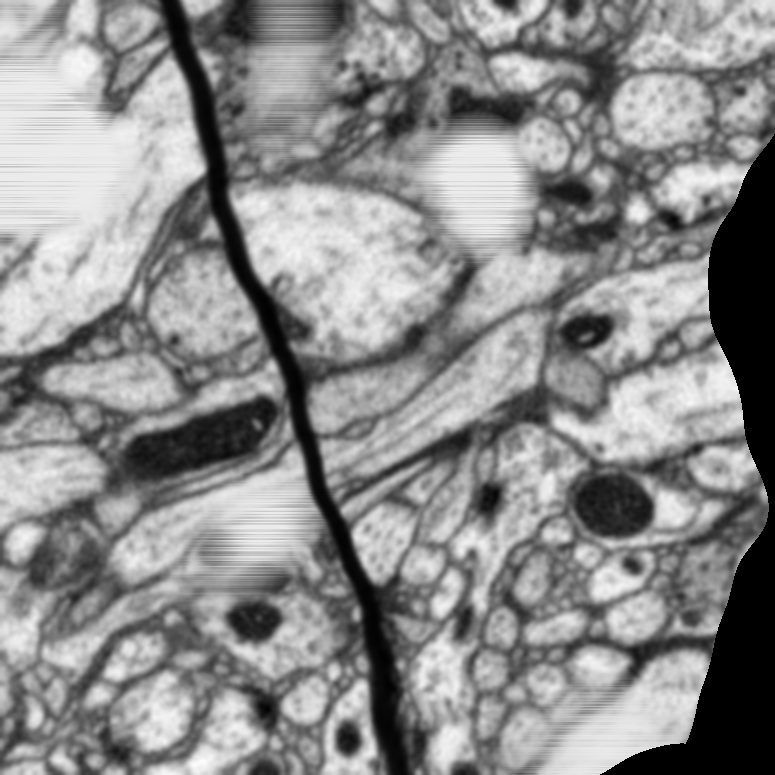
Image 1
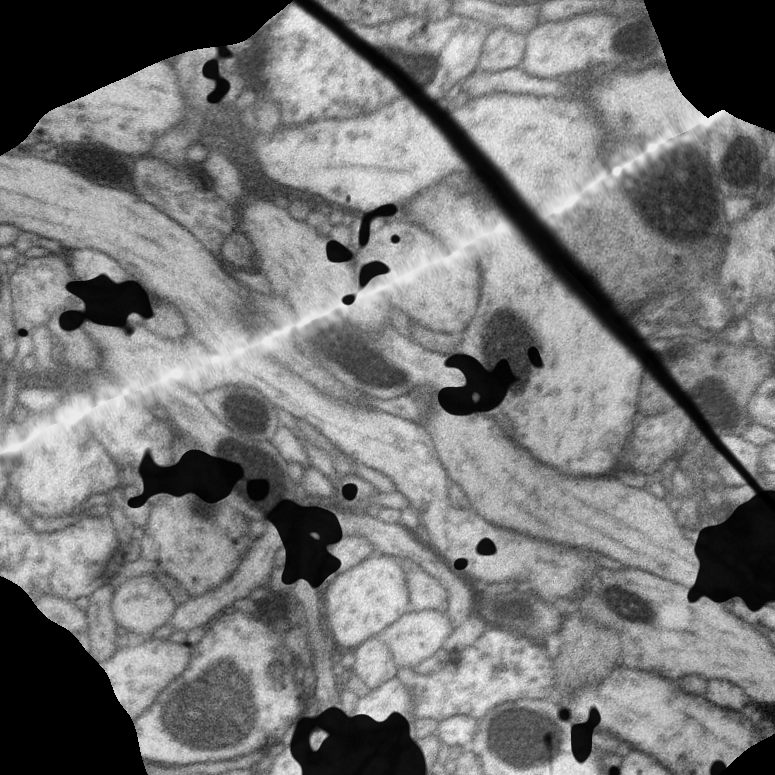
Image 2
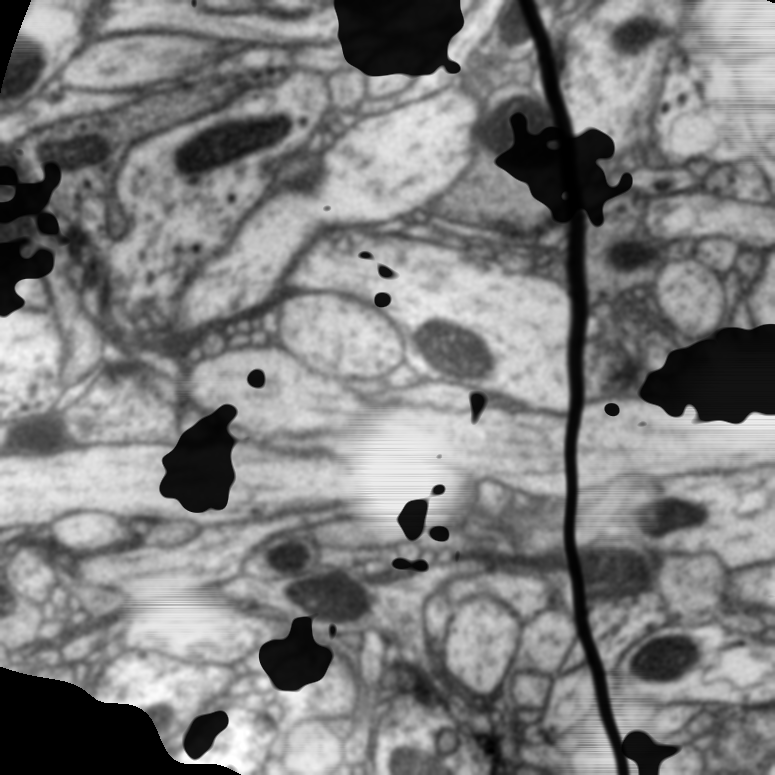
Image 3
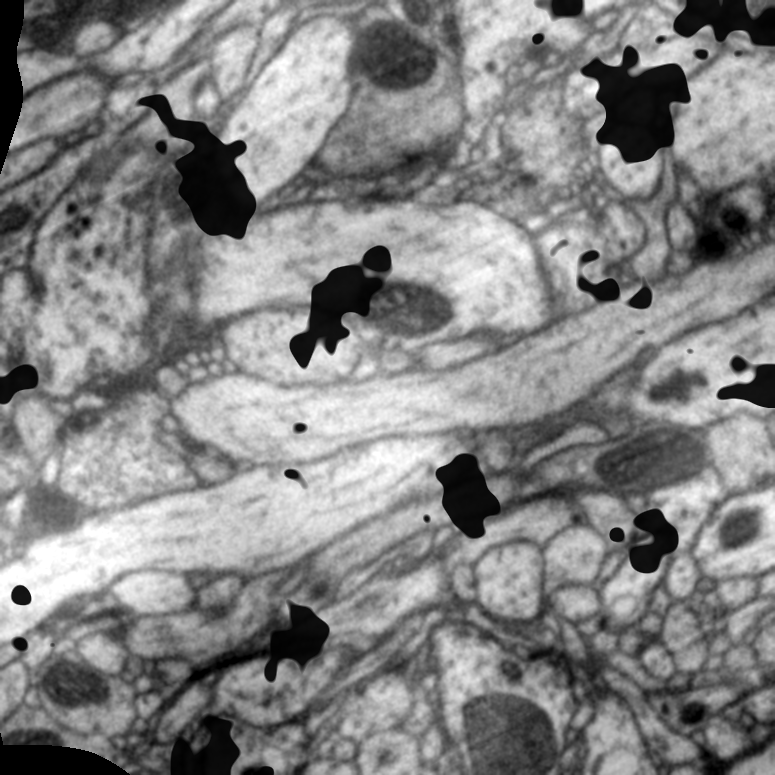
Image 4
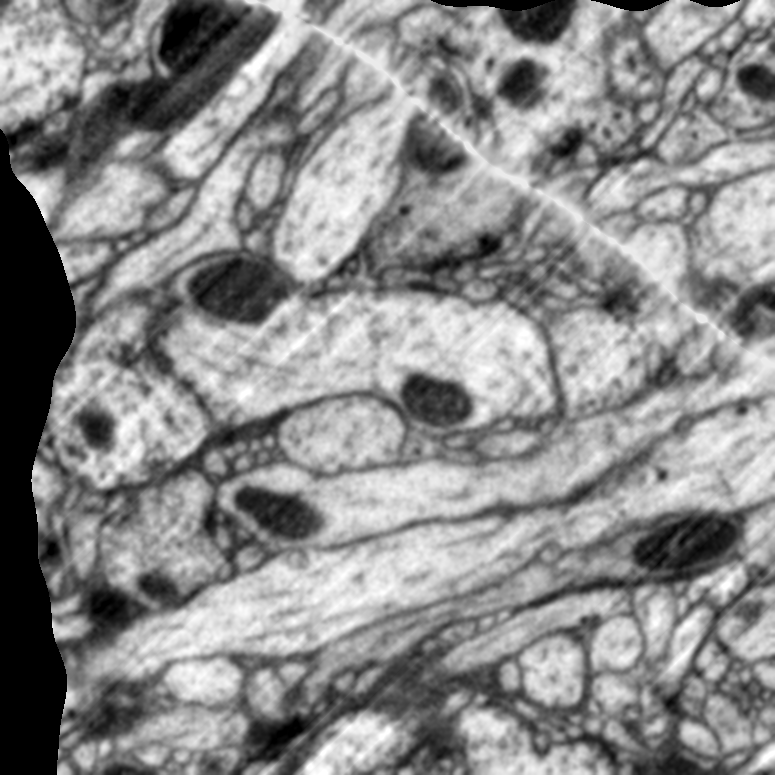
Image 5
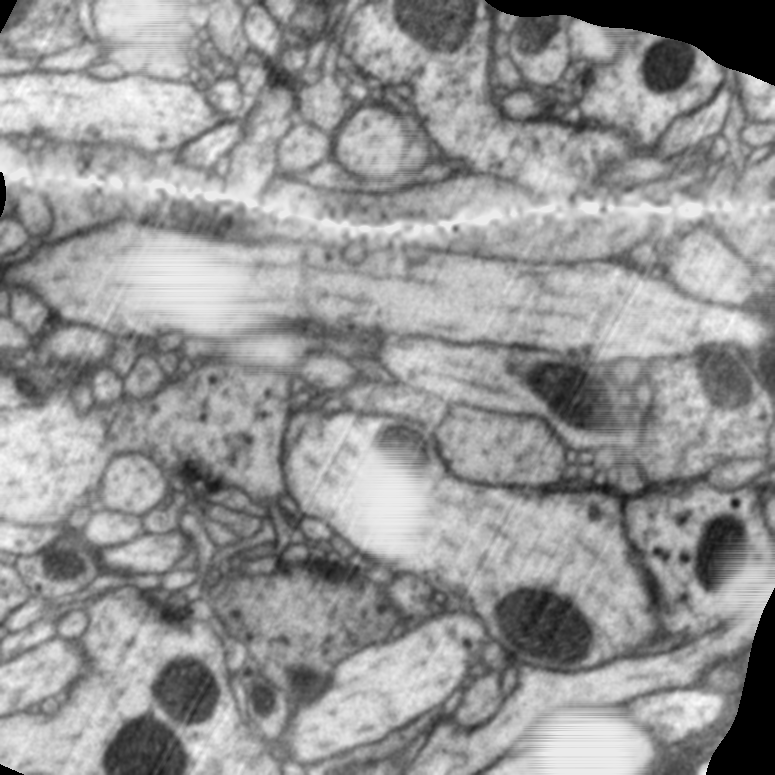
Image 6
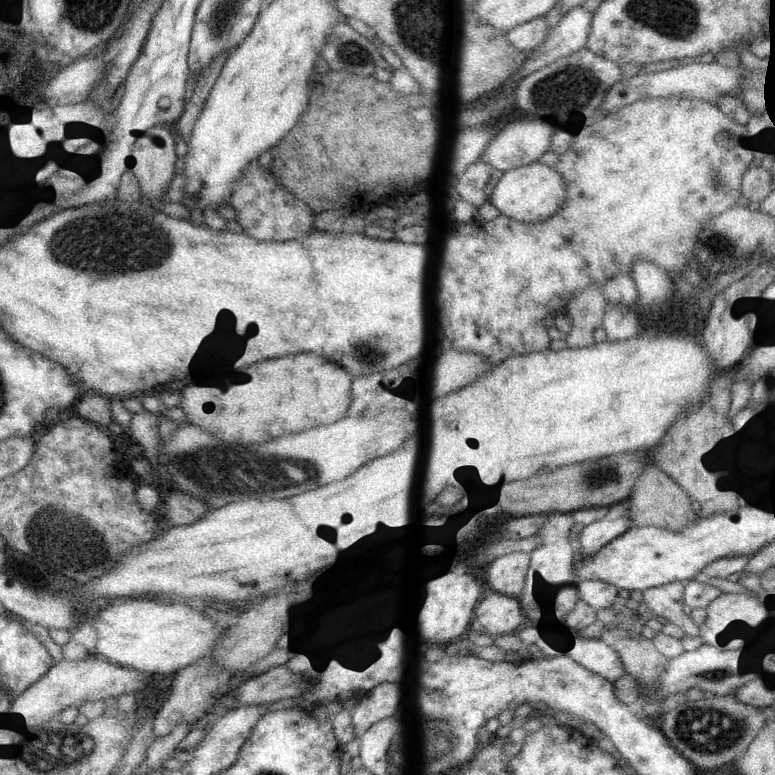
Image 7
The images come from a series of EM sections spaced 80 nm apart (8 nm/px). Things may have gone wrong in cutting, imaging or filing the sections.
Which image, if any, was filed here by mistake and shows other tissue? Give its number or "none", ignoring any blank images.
none

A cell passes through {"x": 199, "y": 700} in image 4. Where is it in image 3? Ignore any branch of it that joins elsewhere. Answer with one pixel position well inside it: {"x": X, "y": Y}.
{"x": 74, "y": 651}

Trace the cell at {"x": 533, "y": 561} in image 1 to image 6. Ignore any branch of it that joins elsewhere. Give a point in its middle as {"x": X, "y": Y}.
{"x": 225, "y": 24}

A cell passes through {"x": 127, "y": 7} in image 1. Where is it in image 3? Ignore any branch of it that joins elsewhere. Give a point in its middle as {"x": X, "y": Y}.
{"x": 346, "y": 90}

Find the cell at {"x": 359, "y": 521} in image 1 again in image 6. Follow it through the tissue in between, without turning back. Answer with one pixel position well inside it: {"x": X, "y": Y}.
{"x": 372, "y": 144}

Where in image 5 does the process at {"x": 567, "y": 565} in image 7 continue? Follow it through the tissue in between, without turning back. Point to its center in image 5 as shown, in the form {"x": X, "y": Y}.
{"x": 653, "y": 604}

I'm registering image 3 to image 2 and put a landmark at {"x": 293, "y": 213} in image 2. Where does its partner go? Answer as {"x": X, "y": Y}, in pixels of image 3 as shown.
{"x": 210, "y": 356}

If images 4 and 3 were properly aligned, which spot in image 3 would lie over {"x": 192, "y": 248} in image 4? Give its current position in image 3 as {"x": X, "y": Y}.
{"x": 290, "y": 221}

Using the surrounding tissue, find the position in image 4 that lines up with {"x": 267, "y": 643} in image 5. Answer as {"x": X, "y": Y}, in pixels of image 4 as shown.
{"x": 237, "y": 560}

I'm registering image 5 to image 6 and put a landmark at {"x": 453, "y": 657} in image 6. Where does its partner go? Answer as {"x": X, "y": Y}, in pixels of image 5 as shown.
{"x": 307, "y": 225}

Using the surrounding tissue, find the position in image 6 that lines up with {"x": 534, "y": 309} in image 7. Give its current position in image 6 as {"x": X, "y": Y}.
{"x": 189, "y": 383}

